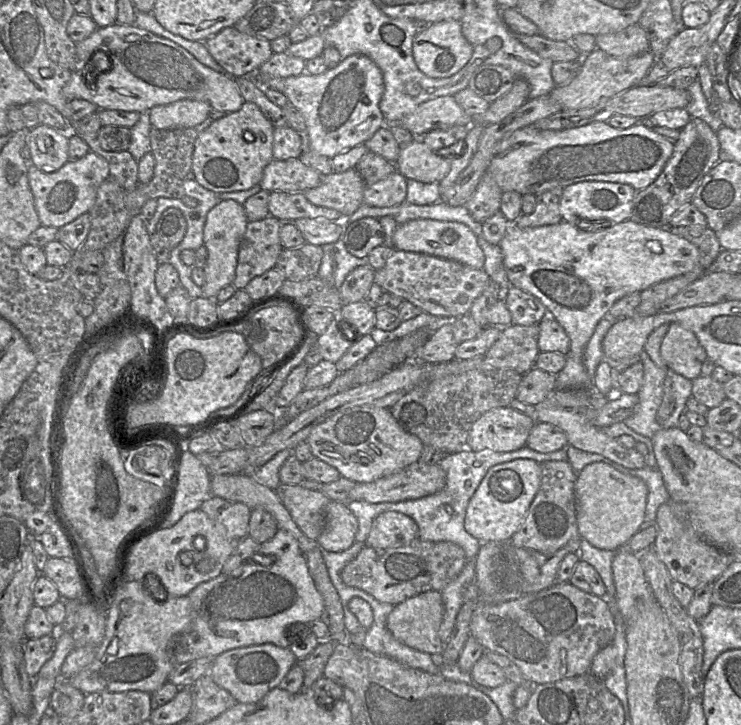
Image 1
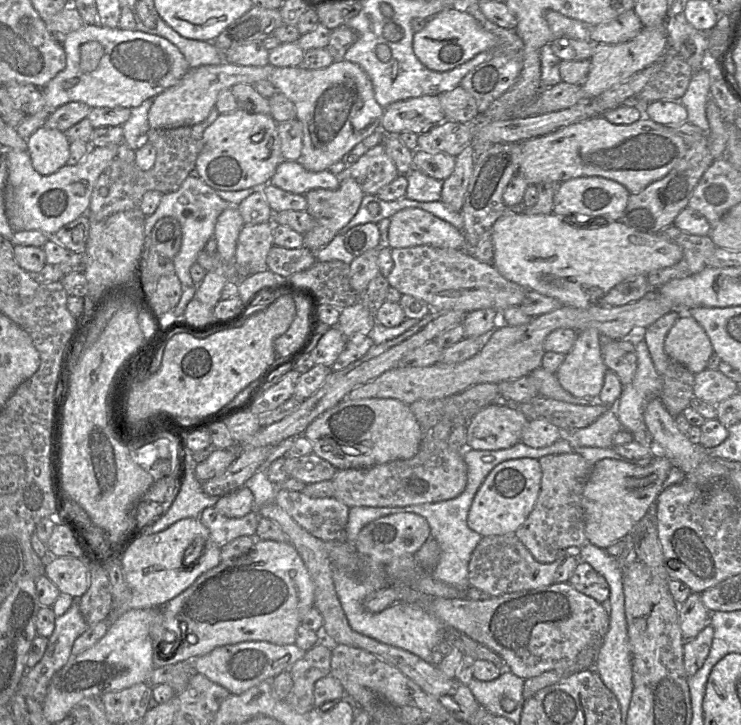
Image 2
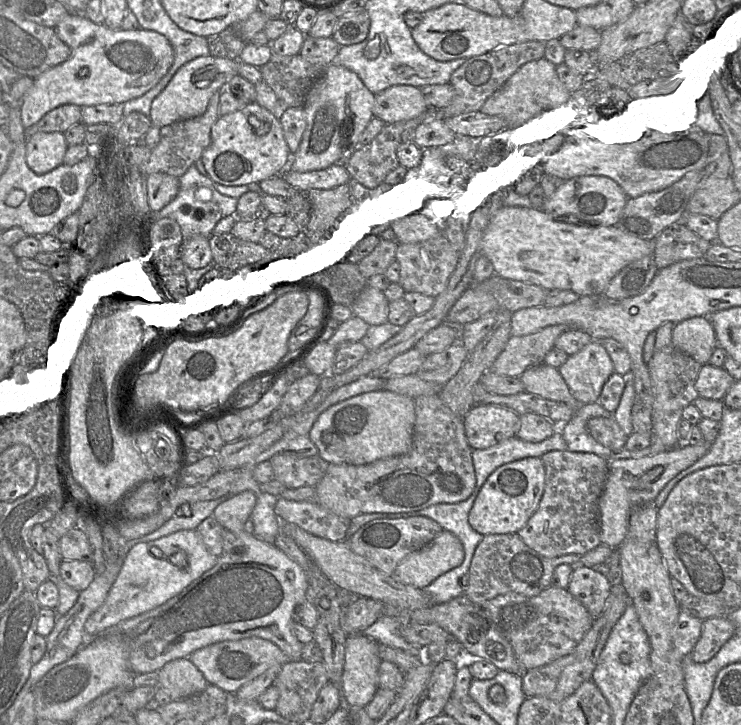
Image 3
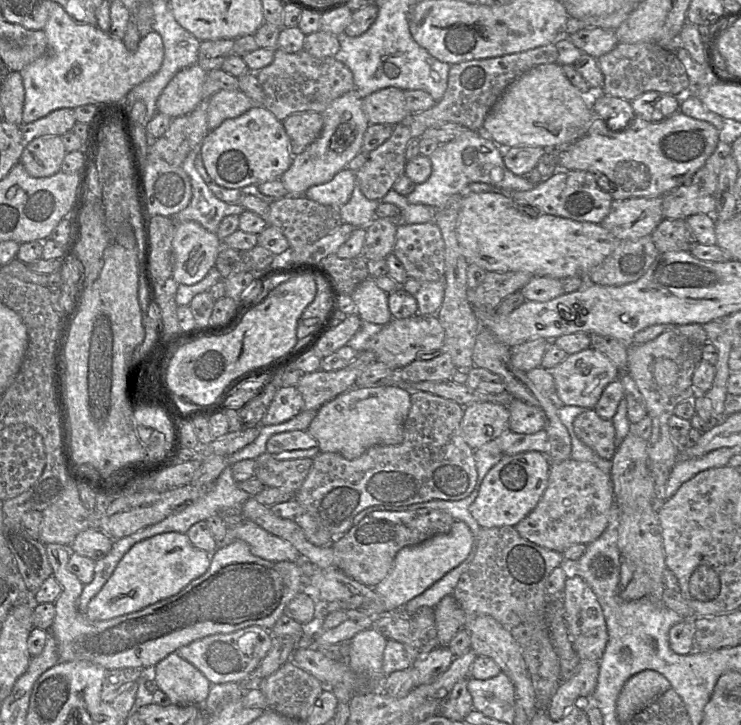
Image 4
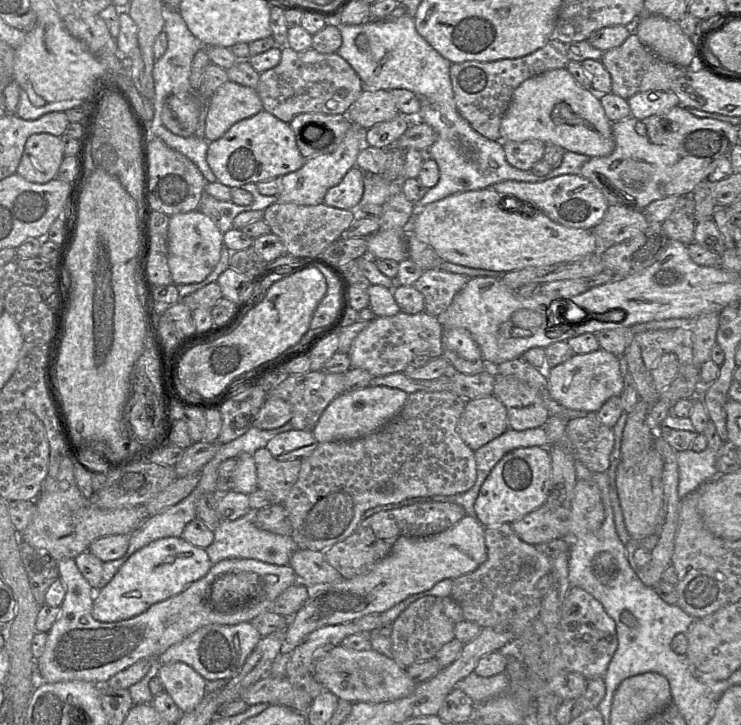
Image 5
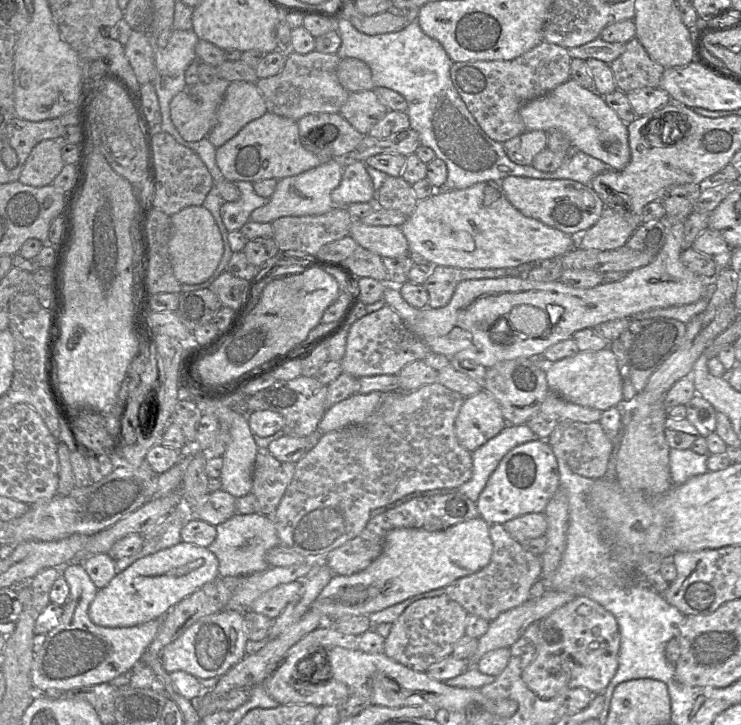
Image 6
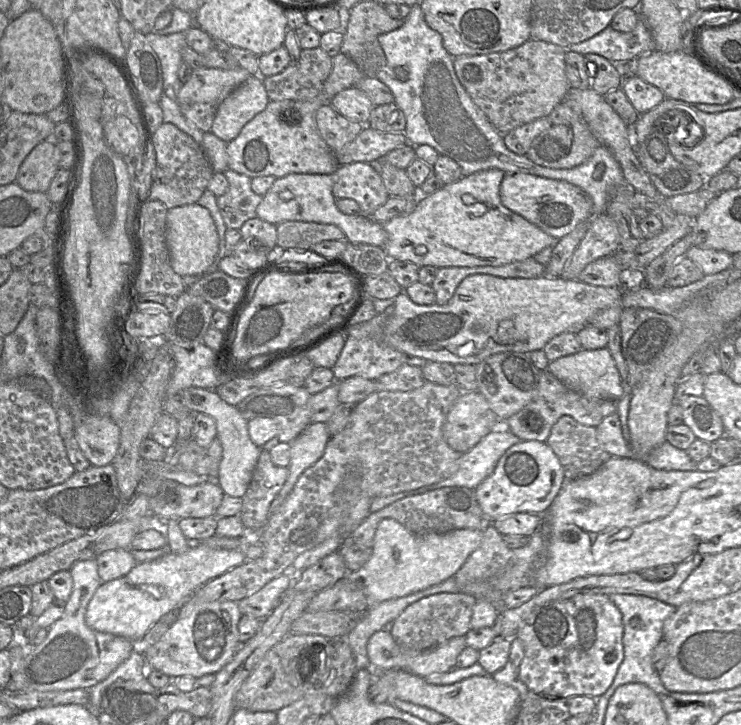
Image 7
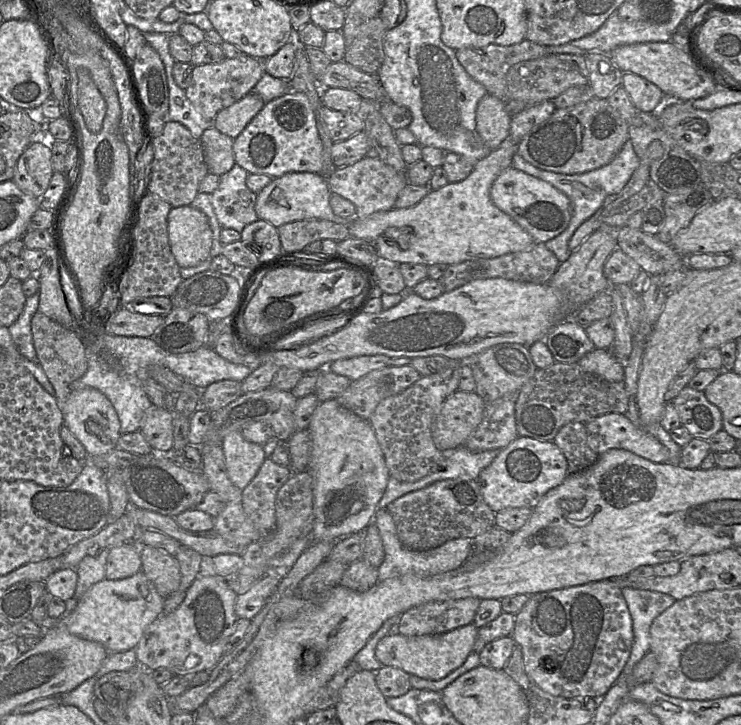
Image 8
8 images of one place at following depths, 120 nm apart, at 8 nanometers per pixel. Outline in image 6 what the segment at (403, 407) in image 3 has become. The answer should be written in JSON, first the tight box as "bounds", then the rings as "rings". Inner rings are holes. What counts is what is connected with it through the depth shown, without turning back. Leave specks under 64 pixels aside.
{"bounds":[318,393,387,435],"rings":[[[355,393],[331,406],[326,410],[318,425],[319,432],[323,435],[365,422],[378,409],[385,394],[387,393]]]}

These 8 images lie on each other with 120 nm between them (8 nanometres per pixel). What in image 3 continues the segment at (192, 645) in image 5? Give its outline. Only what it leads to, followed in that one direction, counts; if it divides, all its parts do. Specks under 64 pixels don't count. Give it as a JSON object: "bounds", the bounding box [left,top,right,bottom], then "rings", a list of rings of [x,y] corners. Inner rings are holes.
{"bounds":[188,637,290,693],"rings":[[[260,637],[216,642],[194,651],[188,658],[209,684],[227,693],[235,693],[242,685],[256,678],[271,666],[282,666],[290,661],[290,658],[276,644]]]}

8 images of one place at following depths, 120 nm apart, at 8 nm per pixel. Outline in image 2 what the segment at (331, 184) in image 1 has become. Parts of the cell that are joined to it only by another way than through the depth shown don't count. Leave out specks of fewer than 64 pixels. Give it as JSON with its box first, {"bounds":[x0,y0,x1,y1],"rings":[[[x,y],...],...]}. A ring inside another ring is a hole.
{"bounds":[304,174,364,252],"rings":[[[348,174],[340,178],[340,185],[336,190],[314,189],[304,196],[307,200],[307,212],[314,219],[314,227],[304,234],[304,246],[313,252],[329,244],[356,215],[364,197],[364,192],[358,183]]]}

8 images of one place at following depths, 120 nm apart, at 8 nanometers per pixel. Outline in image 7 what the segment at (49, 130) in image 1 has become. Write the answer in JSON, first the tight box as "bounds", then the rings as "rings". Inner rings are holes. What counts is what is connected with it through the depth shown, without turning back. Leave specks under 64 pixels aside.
{"bounds":[15,140,59,193],"rings":[[[43,140],[25,157],[18,169],[15,181],[22,189],[29,192],[46,193],[59,169],[55,143]]]}

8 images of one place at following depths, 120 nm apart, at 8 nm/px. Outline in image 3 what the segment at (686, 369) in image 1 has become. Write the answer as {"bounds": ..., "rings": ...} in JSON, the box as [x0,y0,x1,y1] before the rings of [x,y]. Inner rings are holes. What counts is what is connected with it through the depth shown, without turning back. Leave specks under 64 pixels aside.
{"bounds":[672,316,717,365],"rings":[[[695,316],[675,323],[672,343],[677,350],[689,355],[701,365],[709,362],[717,347],[714,329],[704,316]]]}

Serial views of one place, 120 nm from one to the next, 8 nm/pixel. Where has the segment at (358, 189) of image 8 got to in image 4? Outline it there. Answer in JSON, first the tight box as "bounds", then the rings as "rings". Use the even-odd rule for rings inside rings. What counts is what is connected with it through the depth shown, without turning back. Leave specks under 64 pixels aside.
{"bounds":[304,168,355,208],"rings":[[[344,168],[330,181],[310,187],[304,196],[322,205],[340,208],[351,198],[355,184],[355,172]]]}

